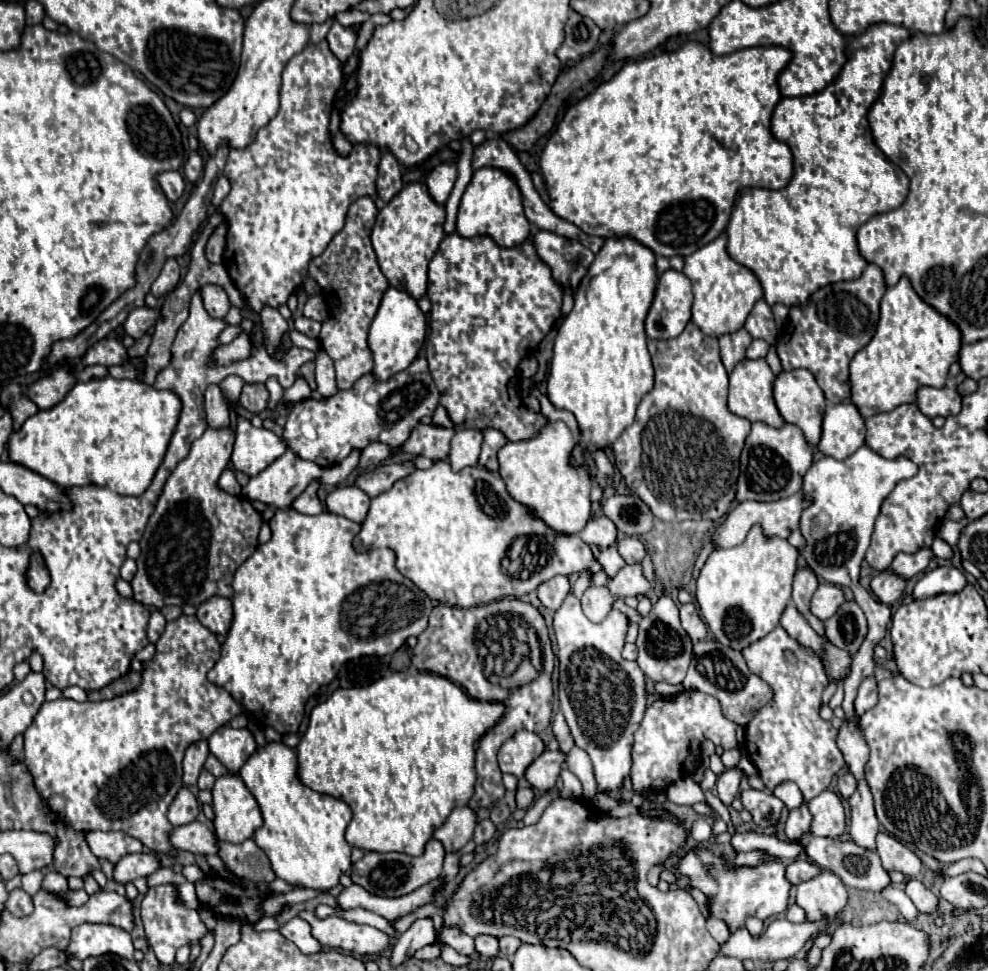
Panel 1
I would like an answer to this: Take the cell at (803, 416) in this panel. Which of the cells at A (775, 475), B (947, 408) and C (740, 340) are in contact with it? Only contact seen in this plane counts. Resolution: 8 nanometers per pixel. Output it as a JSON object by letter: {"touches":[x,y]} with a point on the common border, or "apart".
{"A":{"touches":[802,433]},"B":"apart","C":"apart"}

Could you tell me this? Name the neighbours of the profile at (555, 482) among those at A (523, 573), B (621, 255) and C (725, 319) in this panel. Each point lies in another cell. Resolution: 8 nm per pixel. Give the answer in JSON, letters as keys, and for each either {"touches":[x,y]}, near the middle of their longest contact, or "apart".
{"A":{"touches":[531,509]},"B":{"touches":[572,453]},"C":"apart"}

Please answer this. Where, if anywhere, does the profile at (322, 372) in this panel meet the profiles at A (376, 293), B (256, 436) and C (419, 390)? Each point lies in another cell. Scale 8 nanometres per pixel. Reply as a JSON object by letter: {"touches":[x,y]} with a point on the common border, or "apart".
{"A":{"touches":[333,366]},"B":"apart","C":{"touches":[332,395]}}

